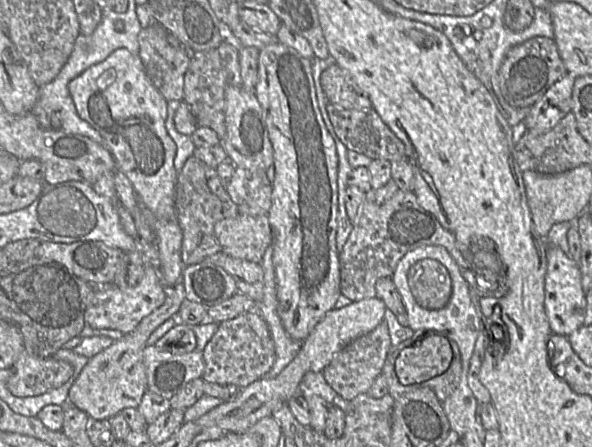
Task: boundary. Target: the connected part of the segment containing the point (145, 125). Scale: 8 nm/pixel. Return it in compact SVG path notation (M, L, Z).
M118 48L105 60L95 64L68 84L70 95L78 115L96 129L103 138L103 145L113 155L117 169L131 181L140 202L155 216L154 232L158 250L158 272L163 286L173 287L181 280L184 264L181 258L182 230L175 210L175 186L178 171L174 167L177 146L167 132L168 101L160 94L149 79L139 56L126 48Z

